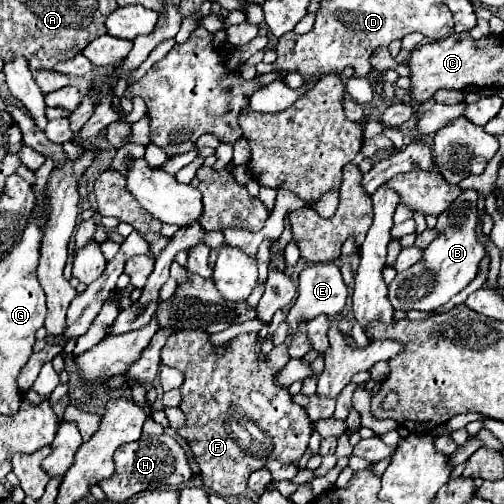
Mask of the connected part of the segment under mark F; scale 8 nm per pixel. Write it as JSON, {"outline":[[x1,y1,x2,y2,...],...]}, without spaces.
{"outline":[[180,330,178,334,168,340,162,352,162,364,178,368,184,372,186,380,180,388,182,402,180,410,184,412,186,420,184,426,178,428,178,436,190,444,190,450,200,466,202,484,218,494,218,496,240,496,246,490,248,476,254,470,266,466,268,460,280,460,284,464,298,462,308,448,308,440,312,434,312,424,308,414,302,406,292,402,292,396,286,386,276,382,276,374,288,364,288,346,280,344,266,356,258,356,256,352,256,332,240,334,232,338,226,346,224,354,214,350,210,336,202,330]]}

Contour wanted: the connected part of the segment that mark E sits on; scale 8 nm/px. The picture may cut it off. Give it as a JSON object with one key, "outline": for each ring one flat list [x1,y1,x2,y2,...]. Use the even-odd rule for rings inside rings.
{"outline":[[312,264,302,270,298,290,298,300,286,320,292,334,296,334,300,320,310,320,318,314,340,314,348,298,348,286,344,284,336,264]]}

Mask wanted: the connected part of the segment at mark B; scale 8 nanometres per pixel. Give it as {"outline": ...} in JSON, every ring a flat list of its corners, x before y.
{"outline":[[464,190,456,204,438,216,436,228,440,234,424,250,422,260,404,272,398,272,396,278,388,284,388,300,396,310,432,312,434,308,444,306,476,278,478,264,486,254,484,246,478,244,476,238,476,204,478,194,474,190]]}

